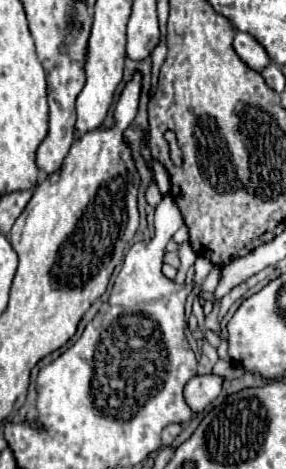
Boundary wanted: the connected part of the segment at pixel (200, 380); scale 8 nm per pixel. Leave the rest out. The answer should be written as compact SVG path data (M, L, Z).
M197 375L185 385L185 401L193 413L201 413L219 393L223 379L217 375Z

